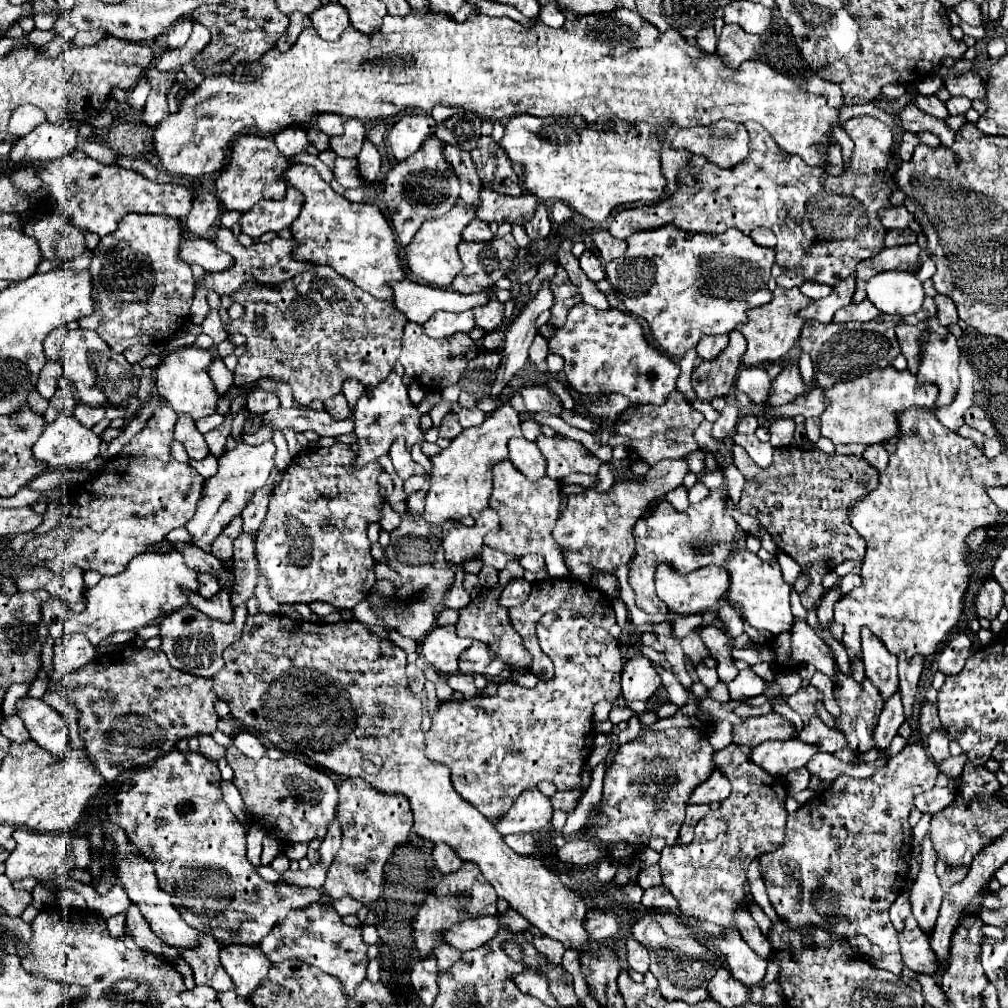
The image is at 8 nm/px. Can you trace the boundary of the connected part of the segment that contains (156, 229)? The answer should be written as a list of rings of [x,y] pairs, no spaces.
[[[126,214],[118,228],[110,236],[104,236],[94,250],[88,266],[92,278],[94,314],[78,320],[78,324],[86,330],[94,330],[118,354],[136,344],[150,346],[170,338],[174,334],[174,324],[180,324],[190,316],[190,306],[194,300],[194,276],[190,264],[178,256],[180,240],[180,224],[176,218],[162,214]]]

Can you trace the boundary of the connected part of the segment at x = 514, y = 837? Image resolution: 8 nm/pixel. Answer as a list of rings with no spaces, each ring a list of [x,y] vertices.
[[[510,834],[510,836],[504,836],[504,842],[518,854],[532,854],[534,852],[532,834]]]

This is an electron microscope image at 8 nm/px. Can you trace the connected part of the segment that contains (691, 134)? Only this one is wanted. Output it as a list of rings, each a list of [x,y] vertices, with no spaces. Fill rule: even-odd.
[[[720,120],[710,128],[684,128],[674,136],[672,148],[686,148],[708,158],[718,168],[734,168],[748,156],[748,130],[728,120]],[[710,130],[720,136],[710,136]]]

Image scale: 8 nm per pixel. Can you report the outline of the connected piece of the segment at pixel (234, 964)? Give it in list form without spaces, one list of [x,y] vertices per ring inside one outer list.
[[[242,944],[224,946],[220,950],[220,964],[232,978],[238,996],[248,996],[256,986],[260,986],[272,966],[258,948],[242,948]]]

